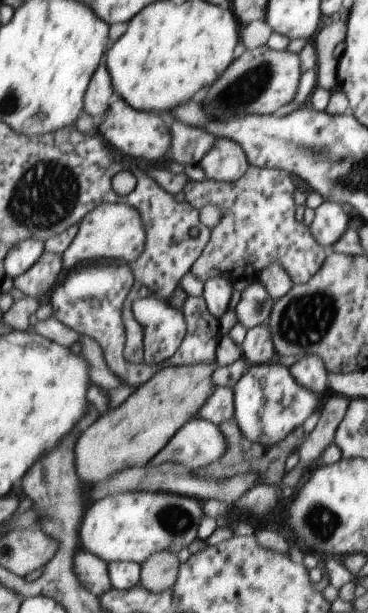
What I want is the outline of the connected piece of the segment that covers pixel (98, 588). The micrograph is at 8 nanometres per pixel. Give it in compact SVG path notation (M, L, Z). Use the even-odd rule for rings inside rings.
M85 550L77 552L74 561L77 577L89 592L101 597L113 589L107 561Z

